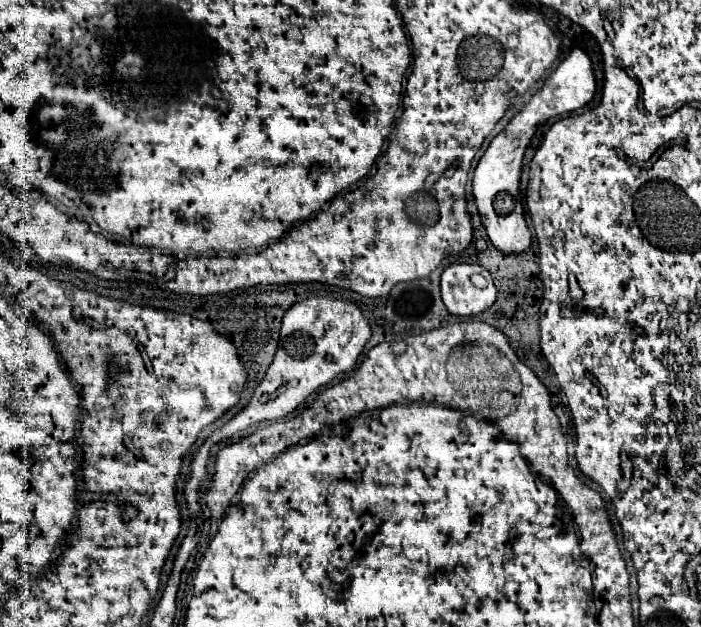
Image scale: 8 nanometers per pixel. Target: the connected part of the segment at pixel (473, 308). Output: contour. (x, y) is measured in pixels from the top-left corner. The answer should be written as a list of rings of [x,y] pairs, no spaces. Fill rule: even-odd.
[[[454,263],[442,273],[442,301],[452,315],[472,317],[496,301],[496,287],[490,273],[482,265],[466,265]],[[472,275],[482,275],[486,279],[486,287],[476,287],[472,283]]]

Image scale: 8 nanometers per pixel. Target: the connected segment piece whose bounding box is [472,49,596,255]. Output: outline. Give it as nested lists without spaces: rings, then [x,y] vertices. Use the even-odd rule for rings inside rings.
[[[574,49],[546,79],[544,87],[532,97],[532,101],[524,105],[524,109],[506,125],[506,129],[492,139],[486,153],[482,155],[472,179],[472,197],[478,207],[478,215],[482,219],[486,235],[494,249],[498,249],[500,253],[504,255],[524,253],[532,243],[530,241],[532,235],[524,219],[524,207],[520,197],[520,169],[524,151],[532,135],[536,133],[538,125],[546,123],[548,119],[588,105],[594,99],[594,93],[596,93],[596,75],[590,57],[582,49]]]

